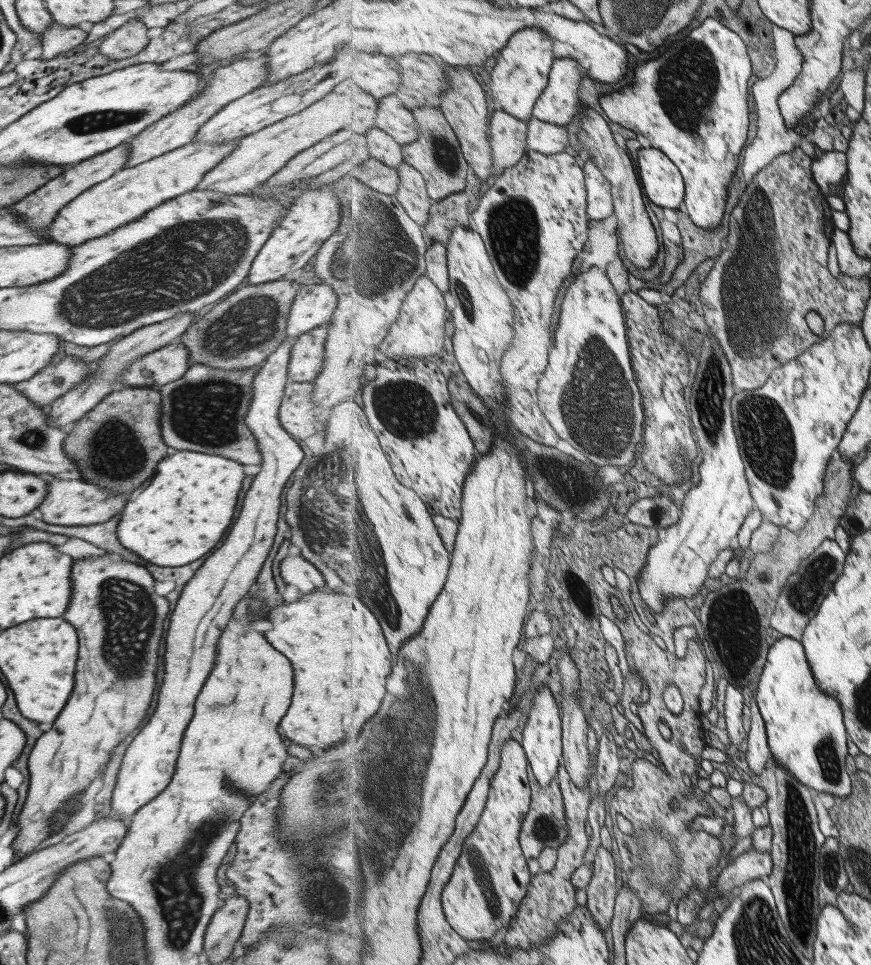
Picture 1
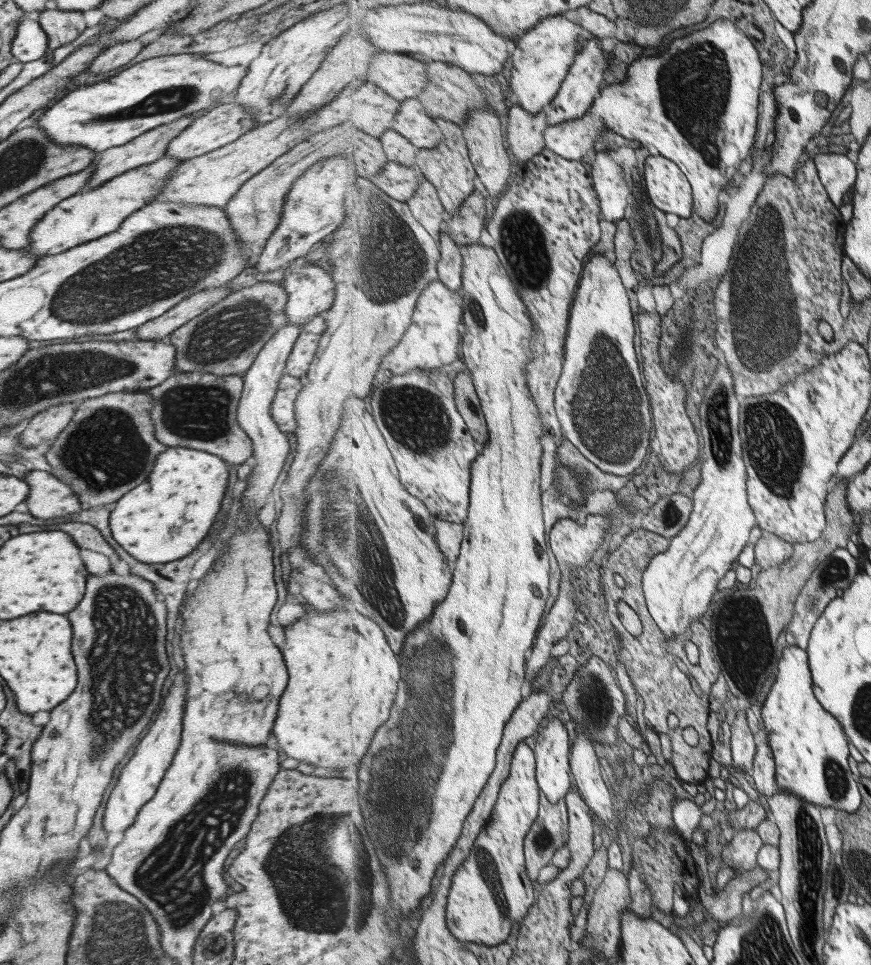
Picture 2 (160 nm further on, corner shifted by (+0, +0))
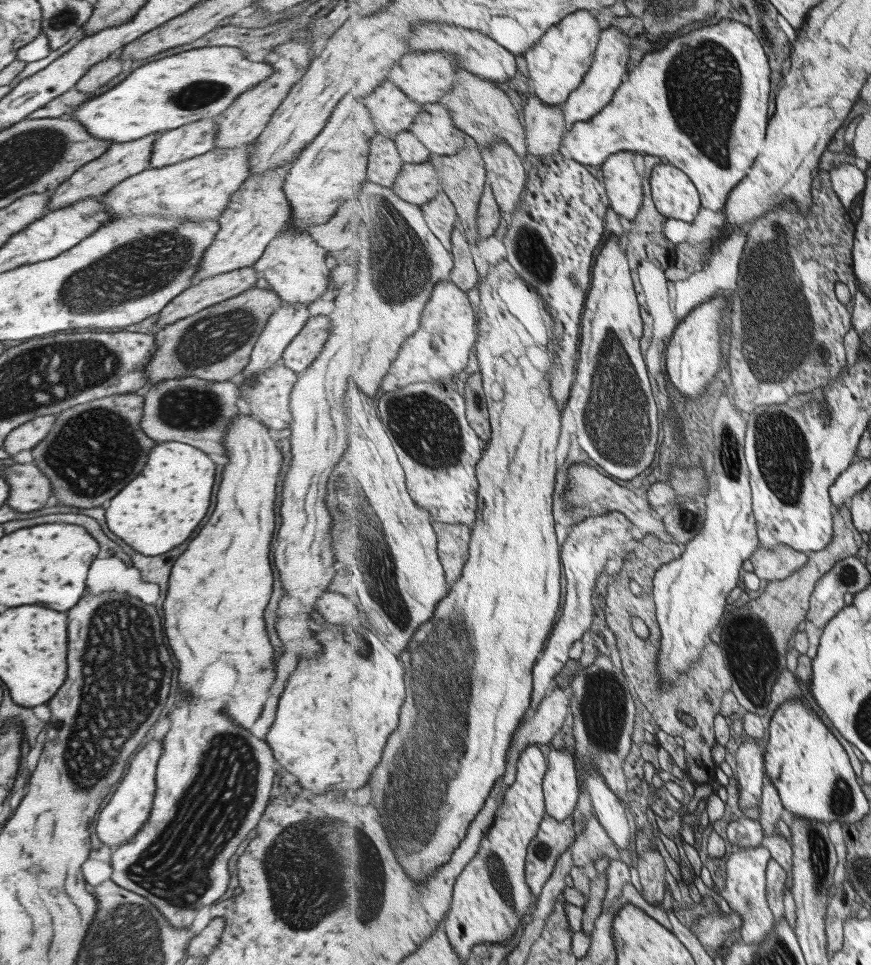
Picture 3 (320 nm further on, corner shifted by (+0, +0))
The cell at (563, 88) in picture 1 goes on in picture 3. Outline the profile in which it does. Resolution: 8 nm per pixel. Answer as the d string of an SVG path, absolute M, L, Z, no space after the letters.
M609 28L601 34L601 41L597 53L594 55L591 70L586 74L582 85L570 94L567 102L562 104L568 127L571 128L579 121L590 121L601 110L611 104L619 87L629 77L628 64L631 58L630 40L629 34L626 35L621 28Z

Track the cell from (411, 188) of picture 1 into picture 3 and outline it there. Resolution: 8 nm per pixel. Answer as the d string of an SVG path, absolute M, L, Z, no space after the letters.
M441 191L431 202L422 205L422 211L431 230L441 239L447 250L451 251L455 222L461 221L461 218L449 195Z

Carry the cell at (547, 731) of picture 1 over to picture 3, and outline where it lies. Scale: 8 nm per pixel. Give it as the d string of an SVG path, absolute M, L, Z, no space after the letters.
M551 747L548 754L549 769L544 781L546 812L557 820L566 821L578 808L582 789L572 752Z

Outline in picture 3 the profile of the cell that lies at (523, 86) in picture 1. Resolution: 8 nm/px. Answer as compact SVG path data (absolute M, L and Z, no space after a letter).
M580 10L566 16L559 25L551 27L532 50L523 54L528 72L529 89L544 103L561 106L577 90L591 70L594 55L601 41L601 24L594 13Z

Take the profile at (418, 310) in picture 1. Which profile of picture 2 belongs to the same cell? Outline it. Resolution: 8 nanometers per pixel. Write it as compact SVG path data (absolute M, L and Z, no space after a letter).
M435 280L424 288L417 301L413 319L413 324L398 346L383 357L381 368L387 368L397 375L407 375L417 369L437 371L442 366L456 364L462 348L461 338L465 332L464 308L443 281Z

